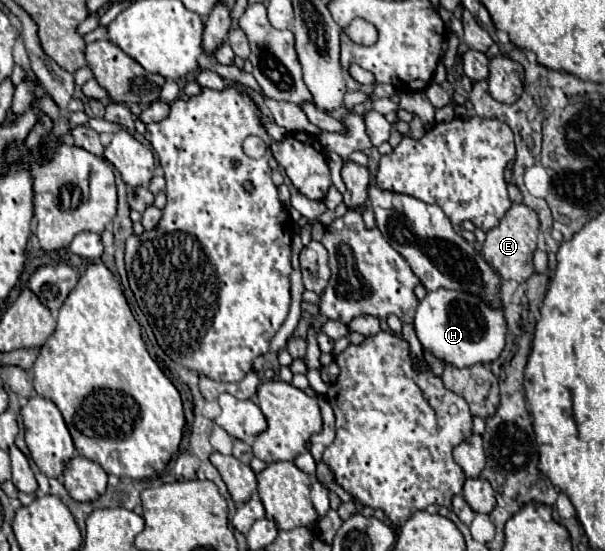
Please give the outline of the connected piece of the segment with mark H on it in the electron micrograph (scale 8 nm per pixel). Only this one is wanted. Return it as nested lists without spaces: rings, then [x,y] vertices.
[[[439,288],[427,292],[427,296],[419,302],[415,312],[415,332],[423,348],[435,358],[443,360],[443,364],[469,368],[475,364],[491,364],[499,358],[505,346],[507,320],[503,306],[493,308],[475,294]]]

